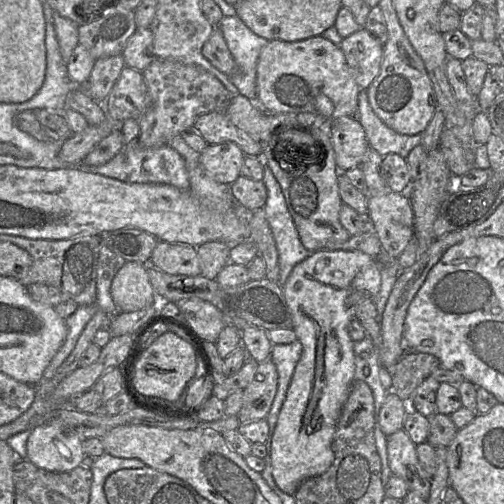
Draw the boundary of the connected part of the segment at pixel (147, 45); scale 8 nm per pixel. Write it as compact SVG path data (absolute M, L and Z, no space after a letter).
M137 28L121 51L127 67L142 72L156 58L153 51L153 33L150 28Z

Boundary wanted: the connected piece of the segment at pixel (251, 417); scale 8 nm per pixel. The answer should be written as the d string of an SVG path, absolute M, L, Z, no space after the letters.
M269 358L259 363L252 381L243 390L243 405L237 414L240 424L265 419L278 388L278 373Z

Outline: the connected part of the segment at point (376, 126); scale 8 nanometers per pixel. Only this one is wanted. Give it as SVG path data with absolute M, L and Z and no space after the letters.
M361 90L358 95L357 119L363 126L370 148L381 156L398 154L407 158L411 150L422 144L422 135L400 134L389 128L370 106L367 90Z

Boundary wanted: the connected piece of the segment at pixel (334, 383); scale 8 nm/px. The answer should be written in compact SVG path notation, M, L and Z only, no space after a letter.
M323 249L298 263L282 287L293 321L292 330L303 346L272 439L273 478L286 494L294 495L305 480L325 473L334 461L332 443L337 423L355 381L354 343L348 326L362 303L374 302L380 286L381 266L374 257L360 251Z

